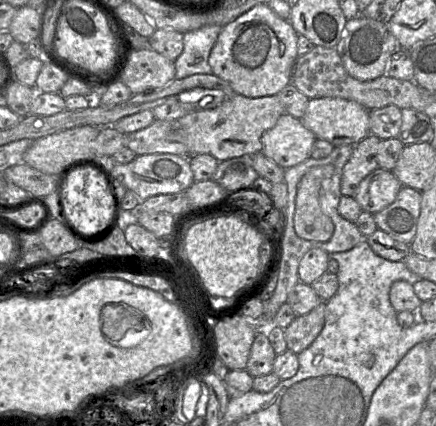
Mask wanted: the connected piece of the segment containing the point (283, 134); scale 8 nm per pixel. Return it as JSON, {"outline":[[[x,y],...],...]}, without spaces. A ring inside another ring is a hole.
{"outline":[[[287,113],[261,137],[261,153],[283,169],[296,166],[310,157],[317,137],[301,122]]]}

